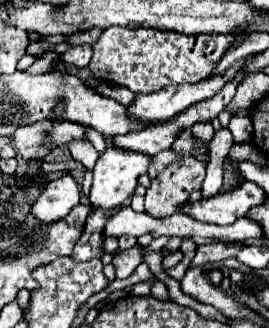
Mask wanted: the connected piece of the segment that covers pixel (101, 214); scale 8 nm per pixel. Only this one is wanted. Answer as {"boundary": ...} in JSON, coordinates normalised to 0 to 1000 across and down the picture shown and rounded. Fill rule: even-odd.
{"boundary":[[[401,448],[394,466],[364,479],[357,509],[342,521],[349,527],[349,558],[342,558],[342,576],[335,576],[335,595],[327,595],[342,643],[320,668],[305,723],[290,729],[290,741],[268,759],[260,784],[275,796],[327,796],[327,790],[349,790],[349,784],[372,790],[394,771],[387,765],[387,729],[379,729],[387,723],[387,686],[416,662],[416,643],[454,631],[454,619],[498,595],[498,576],[513,564],[513,540],[528,527],[543,527],[550,497],[558,497],[550,473],[513,473],[513,466],[491,466],[491,460],[439,460],[424,448]]]}

